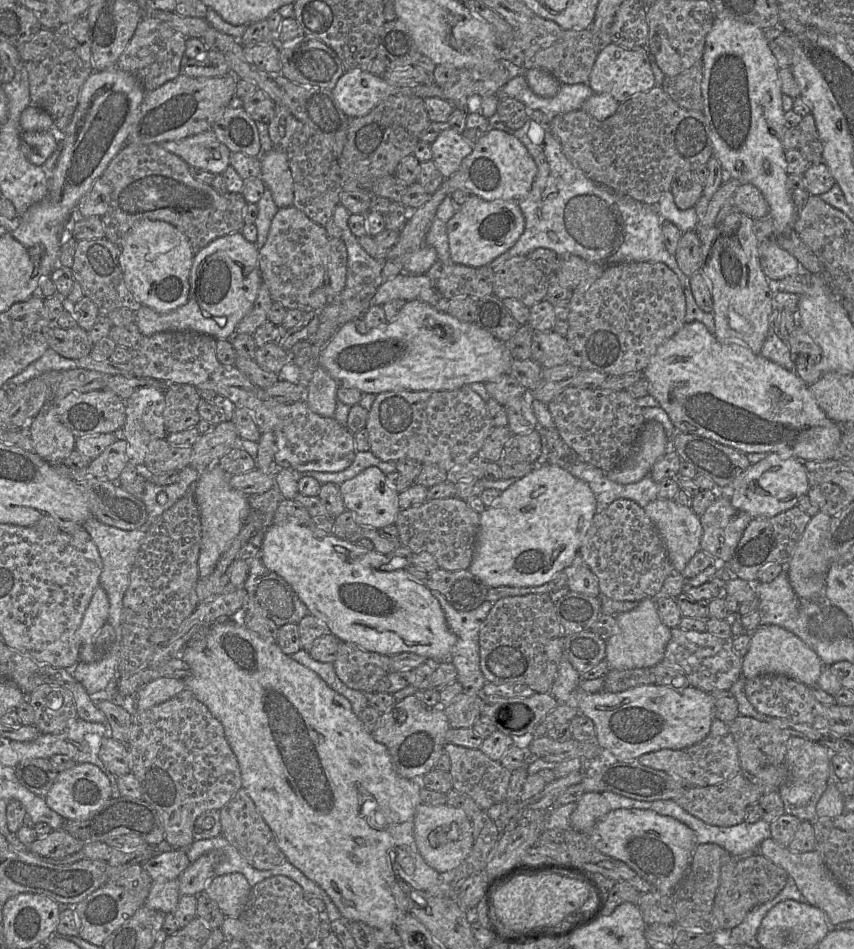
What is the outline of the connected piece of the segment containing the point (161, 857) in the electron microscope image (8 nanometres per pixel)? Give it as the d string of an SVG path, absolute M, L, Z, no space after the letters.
M171 850L153 855L141 867L153 880L158 877L175 880L187 869L190 863L186 851Z

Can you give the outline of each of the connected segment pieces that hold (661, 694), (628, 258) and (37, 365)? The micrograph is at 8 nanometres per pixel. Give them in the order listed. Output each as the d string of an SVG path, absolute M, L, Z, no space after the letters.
M563 656L563 658L560 660L559 663L557 676L553 684L551 685L549 692L558 701L558 703L563 703L570 707L576 708L579 714L590 718L593 721L595 727L595 732L596 732L595 741L599 744L599 746L602 749L604 749L604 751L612 755L613 758L615 758L618 761L638 759L643 754L654 752L661 749L680 750L688 748L702 741L708 735L712 722L714 720L714 704L711 695L703 690L700 690L690 685L677 688L669 685L646 684L646 685L635 686L621 692L599 691L595 693L588 693L579 687L580 681L581 681L580 673L571 665L566 656Z
M524 72L509 80L496 96L519 100L525 106L527 120L522 128L513 130L506 126L497 113L489 121L489 129L507 132L518 138L533 157L538 173L530 192L518 202L525 219L525 229L516 243L505 251L503 260L515 256L527 256L537 248L547 248L559 258L575 255L582 259L613 265L626 262L661 262L678 277L686 301L685 323L699 321L715 334L712 313L701 310L695 302L690 287L690 277L679 268L675 256L665 247L662 235L664 220L675 224L683 233L696 231L699 223L694 207L679 209L671 192L665 192L656 205L649 205L624 194L616 193L595 182L578 168L562 151L559 141L550 130L550 123L561 113L580 110L582 104L593 94L588 84L561 84L558 93L550 98L536 95L528 86Z
M48 348L36 361L28 365L20 373L9 378L3 387L16 387L46 372L66 371L76 368L79 368L76 360L63 357Z

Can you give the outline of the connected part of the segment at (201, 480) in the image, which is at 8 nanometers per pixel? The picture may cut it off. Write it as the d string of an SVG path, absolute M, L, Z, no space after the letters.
M215 463L202 471L196 481L195 499L201 519L201 547L198 558L200 578L208 576L214 570L222 554L239 534L250 511L249 495L233 489L229 482L230 477L230 474Z

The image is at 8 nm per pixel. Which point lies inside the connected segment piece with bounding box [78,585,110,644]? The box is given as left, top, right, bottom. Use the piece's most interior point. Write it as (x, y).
(96, 615)

